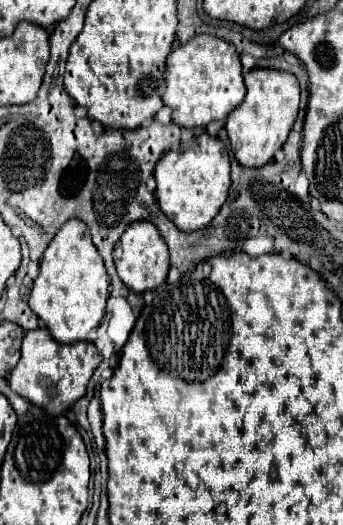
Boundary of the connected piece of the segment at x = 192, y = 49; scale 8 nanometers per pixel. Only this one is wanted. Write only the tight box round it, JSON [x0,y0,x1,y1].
[164,36,246,128]

